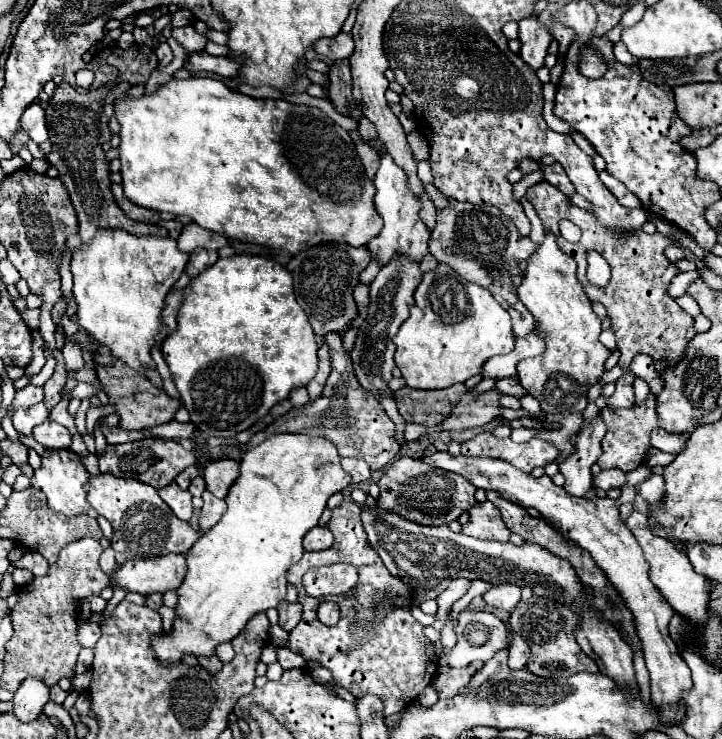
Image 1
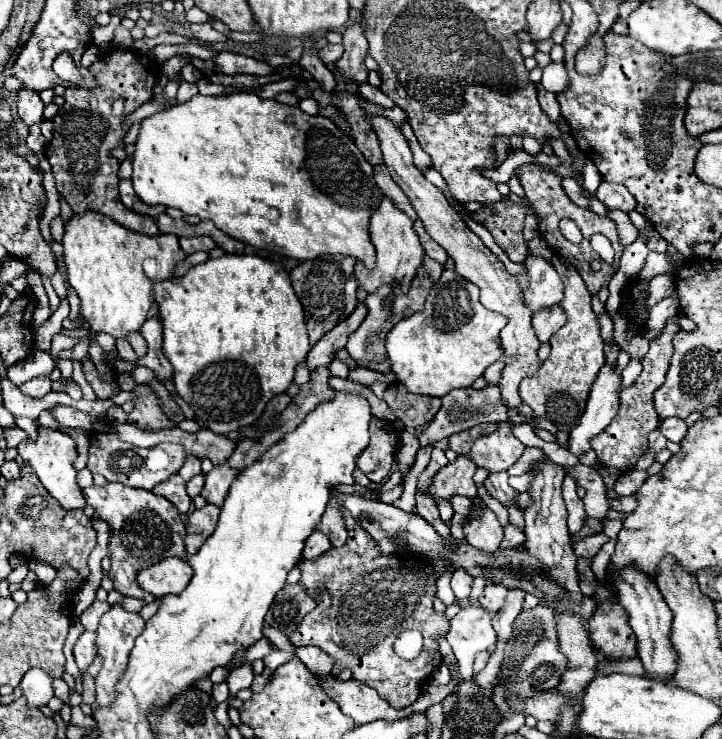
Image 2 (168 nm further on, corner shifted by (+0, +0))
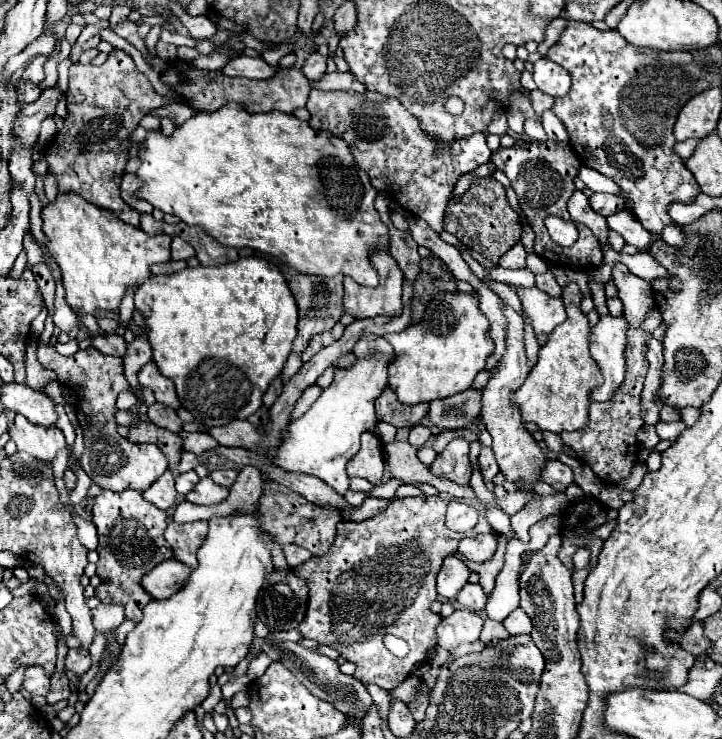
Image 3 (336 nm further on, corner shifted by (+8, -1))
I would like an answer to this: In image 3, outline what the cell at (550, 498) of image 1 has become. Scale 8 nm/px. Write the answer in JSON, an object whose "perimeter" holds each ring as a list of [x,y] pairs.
{"perimeter":[[[417,424],[417,426],[411,428],[409,442],[411,442],[415,448],[421,448],[421,446],[429,440],[429,436],[431,436],[431,428],[427,428],[427,426],[423,426],[423,424]]]}

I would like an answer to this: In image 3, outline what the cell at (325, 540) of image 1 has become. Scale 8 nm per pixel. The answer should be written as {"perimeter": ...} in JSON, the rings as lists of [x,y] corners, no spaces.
{"perimeter":[[[285,544],[283,546],[283,554],[285,554],[287,564],[291,568],[301,566],[303,562],[307,562],[311,558],[311,552],[307,552],[307,548],[301,548],[301,546],[295,546],[295,544]]]}

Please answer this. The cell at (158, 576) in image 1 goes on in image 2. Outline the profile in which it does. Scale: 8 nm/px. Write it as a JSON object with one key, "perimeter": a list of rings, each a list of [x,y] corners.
{"perimeter":[[[179,557],[163,559],[157,565],[143,569],[137,575],[139,585],[155,597],[163,597],[169,593],[173,595],[181,593],[191,581],[191,577],[193,577],[193,569],[189,567],[185,559],[179,559]]]}

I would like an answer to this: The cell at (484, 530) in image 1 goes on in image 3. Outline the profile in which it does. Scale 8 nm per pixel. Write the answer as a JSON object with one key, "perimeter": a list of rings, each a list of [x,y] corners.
{"perimeter":[[[477,534],[477,536],[465,536],[459,542],[459,552],[473,560],[473,562],[485,562],[489,560],[497,550],[497,538],[495,534]]]}

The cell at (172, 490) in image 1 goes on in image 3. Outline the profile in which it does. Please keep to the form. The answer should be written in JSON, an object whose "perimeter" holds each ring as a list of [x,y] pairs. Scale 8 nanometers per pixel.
{"perimeter":[[[167,470],[159,480],[155,480],[155,484],[151,484],[151,488],[147,488],[143,492],[143,498],[151,504],[155,504],[161,510],[169,510],[171,506],[177,504],[177,492],[175,492],[175,474],[171,470]]]}

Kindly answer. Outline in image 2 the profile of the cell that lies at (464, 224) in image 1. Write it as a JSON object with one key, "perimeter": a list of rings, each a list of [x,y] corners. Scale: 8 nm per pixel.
{"perimeter":[[[527,257],[525,269],[525,275],[517,275],[517,279],[531,311],[541,311],[563,299],[563,283],[549,261],[541,257]]]}

